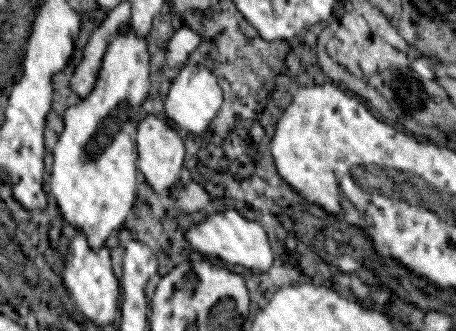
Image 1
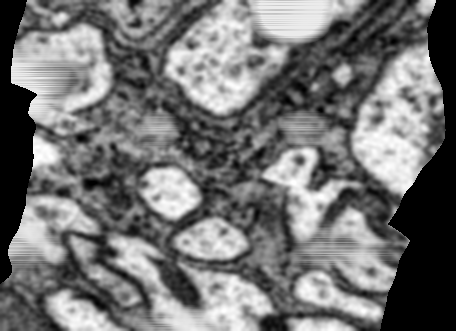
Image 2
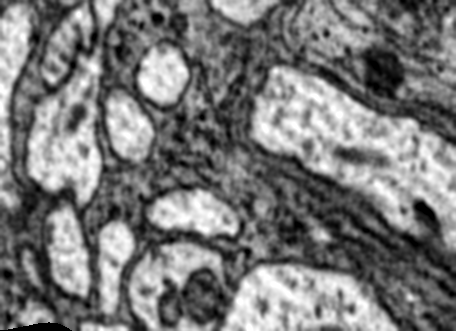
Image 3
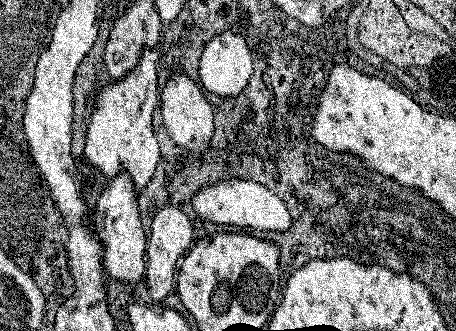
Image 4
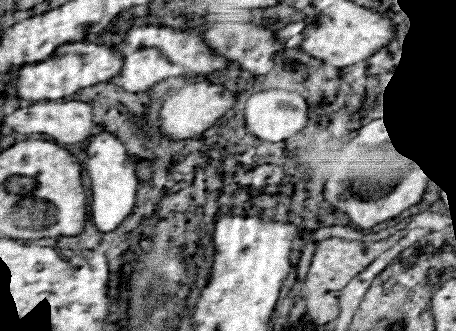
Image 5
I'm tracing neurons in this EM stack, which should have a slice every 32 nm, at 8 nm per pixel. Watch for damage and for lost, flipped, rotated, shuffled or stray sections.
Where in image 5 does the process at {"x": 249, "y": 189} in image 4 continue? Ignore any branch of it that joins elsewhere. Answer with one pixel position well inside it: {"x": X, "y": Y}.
{"x": 111, "y": 172}

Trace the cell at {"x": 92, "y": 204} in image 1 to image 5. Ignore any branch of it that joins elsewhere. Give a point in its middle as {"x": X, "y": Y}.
{"x": 149, "y": 54}

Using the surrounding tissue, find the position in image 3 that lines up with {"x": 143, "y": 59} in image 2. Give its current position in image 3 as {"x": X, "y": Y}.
{"x": 275, "y": 42}

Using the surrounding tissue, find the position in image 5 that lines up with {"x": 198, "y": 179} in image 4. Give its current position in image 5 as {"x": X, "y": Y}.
{"x": 127, "y": 135}

